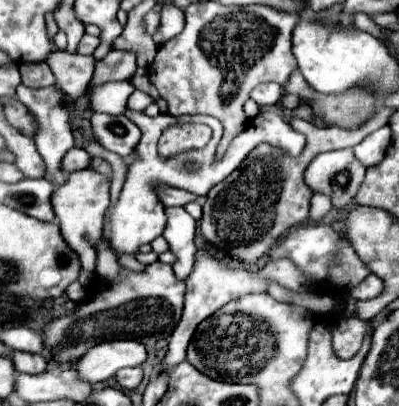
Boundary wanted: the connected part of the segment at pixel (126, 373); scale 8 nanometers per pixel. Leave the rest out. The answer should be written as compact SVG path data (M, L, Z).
M134 367L134 369L120 369L116 373L118 377L118 383L124 387L124 389L136 389L142 381L142 367Z

